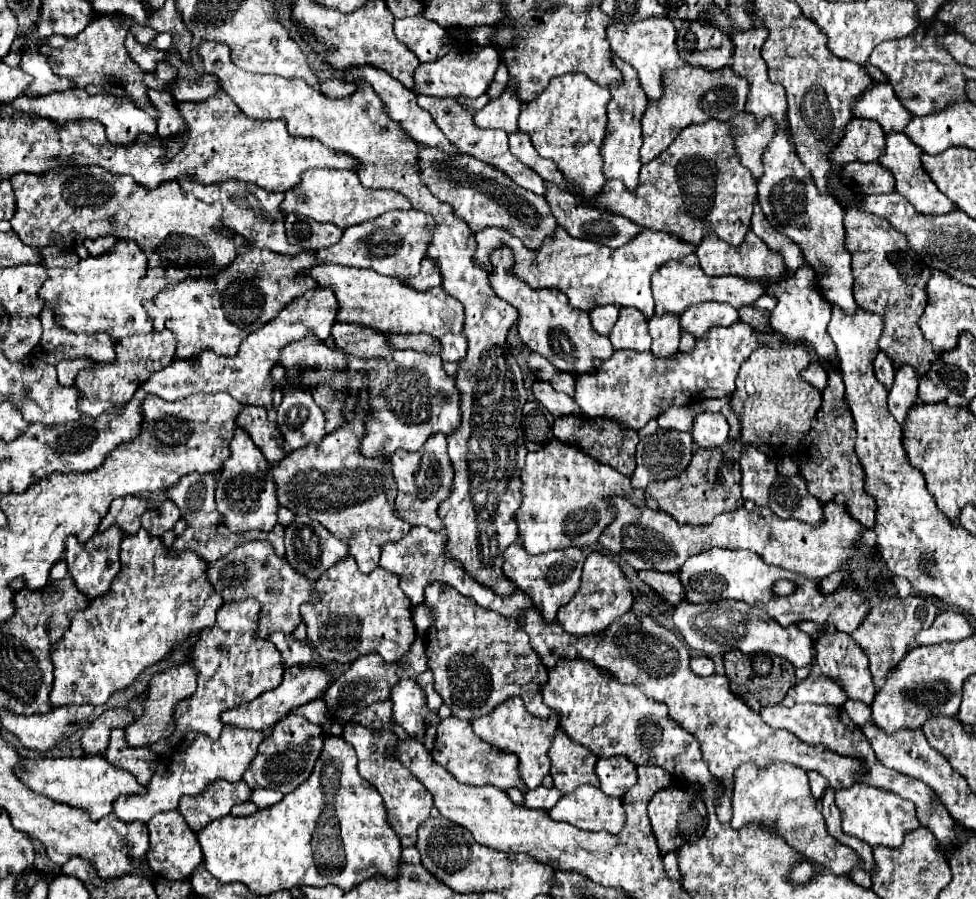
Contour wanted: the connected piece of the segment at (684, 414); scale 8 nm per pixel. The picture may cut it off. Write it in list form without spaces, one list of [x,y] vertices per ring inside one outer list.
[[[728,397],[720,399],[702,399],[698,403],[692,403],[688,407],[670,407],[660,417],[658,423],[662,429],[678,429],[678,431],[690,431],[694,417],[704,411],[720,411],[724,405],[728,405]]]

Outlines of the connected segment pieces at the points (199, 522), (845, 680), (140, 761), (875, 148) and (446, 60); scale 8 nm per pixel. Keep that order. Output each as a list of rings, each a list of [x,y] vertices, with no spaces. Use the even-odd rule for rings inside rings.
[[[184,475],[182,481],[178,481],[178,487],[170,487],[170,491],[166,491],[168,499],[176,503],[176,507],[180,509],[180,517],[186,523],[186,531],[182,535],[176,537],[174,541],[174,549],[182,551],[182,549],[194,549],[202,559],[214,563],[220,557],[224,557],[226,553],[230,553],[232,549],[236,549],[238,545],[252,541],[252,539],[266,539],[268,535],[272,537],[272,533],[262,533],[262,531],[248,531],[248,533],[232,533],[224,521],[222,515],[216,509],[214,503],[214,489],[216,489],[218,477],[216,475]]]
[[[834,629],[822,631],[818,635],[812,637],[814,641],[814,649],[816,649],[816,663],[820,667],[820,671],[832,679],[836,679],[846,695],[854,701],[862,701],[866,705],[872,703],[874,695],[876,695],[876,687],[872,683],[872,675],[870,675],[870,667],[868,667],[868,657],[862,651],[862,647],[852,639],[850,633],[840,633]]]
[[[114,729],[110,737],[112,739],[109,741],[104,757],[112,765],[130,771],[138,779],[138,783],[148,785],[148,781],[156,769],[156,761],[158,761],[156,753],[152,753],[150,747],[130,747],[126,743],[124,731],[120,731],[120,729]]]
[[[852,119],[846,131],[836,151],[830,153],[832,163],[872,163],[884,153],[884,131],[878,123],[870,119]]]
[[[470,41],[456,43],[448,55],[440,57],[432,63],[420,63],[414,71],[414,93],[432,95],[432,97],[468,97],[476,99],[478,95],[488,91],[488,85],[494,79],[494,71],[498,67],[498,51],[494,47],[482,47]]]

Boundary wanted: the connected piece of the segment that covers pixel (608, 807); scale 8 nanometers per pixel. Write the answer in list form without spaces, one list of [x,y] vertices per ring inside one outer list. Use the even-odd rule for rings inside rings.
[[[580,785],[574,793],[564,795],[550,811],[556,821],[566,821],[584,831],[620,833],[626,821],[620,799],[610,799],[594,785]]]

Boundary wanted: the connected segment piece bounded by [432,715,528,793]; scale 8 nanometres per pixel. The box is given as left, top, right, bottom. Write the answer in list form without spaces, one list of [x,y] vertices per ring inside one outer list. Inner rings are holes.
[[[450,715],[448,719],[444,719],[438,727],[438,739],[436,745],[432,749],[432,757],[438,765],[442,765],[448,773],[452,773],[456,777],[456,781],[466,783],[466,785],[494,785],[502,791],[508,791],[512,787],[520,789],[522,793],[528,791],[526,783],[522,781],[520,773],[518,773],[518,757],[514,753],[496,749],[490,743],[484,743],[482,739],[478,739],[470,727],[470,721],[462,721],[456,719],[454,715]]]

